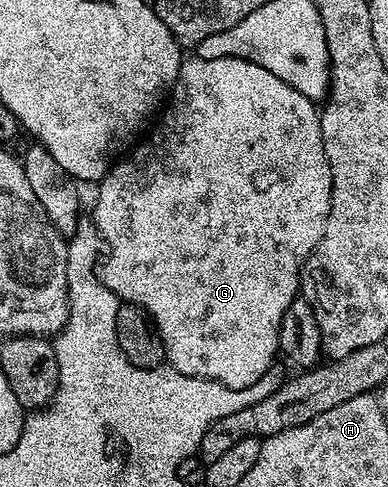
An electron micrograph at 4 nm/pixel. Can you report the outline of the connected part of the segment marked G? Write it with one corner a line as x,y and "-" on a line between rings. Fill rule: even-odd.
189,57
180,64
180,72
172,86
166,110
159,119
99,180
100,192
96,195
90,218
98,229
106,255
108,251
108,260
102,263
102,278
121,303
136,303
151,315
156,322
156,332
164,342
167,366
186,377
218,381
230,389
246,389
257,383
277,362
282,319
286,309
290,309
292,302
301,294
304,263
318,241
322,241
322,233
330,217
332,174
326,149
322,145
320,111
313,100
302,97
298,89
286,85
286,81
274,77
274,73
262,69
262,65
254,65
245,59

